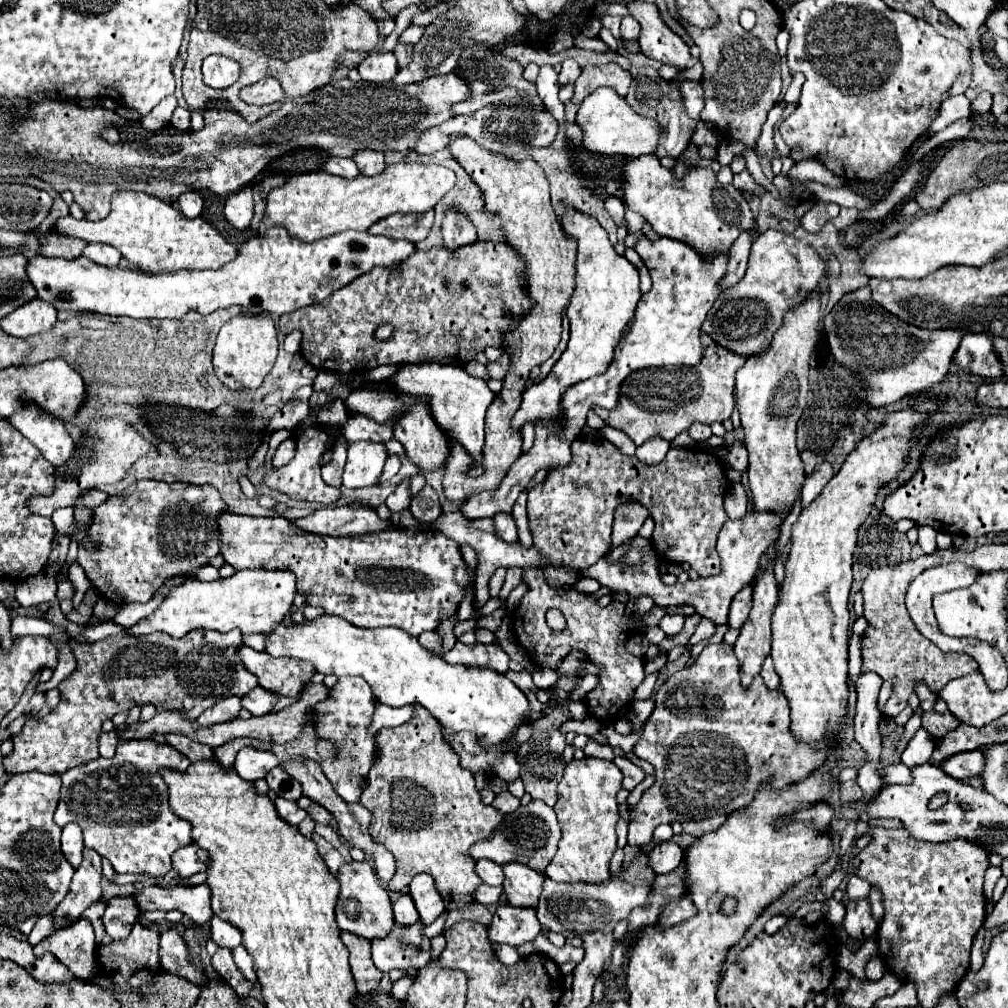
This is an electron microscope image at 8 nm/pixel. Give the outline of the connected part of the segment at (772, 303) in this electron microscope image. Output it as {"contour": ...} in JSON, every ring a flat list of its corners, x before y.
{"contour":[[780,231,762,233,750,247,746,275,740,283,724,289,710,309,702,331,734,353,756,355,768,349,784,315,800,305,824,277,824,261,808,243]]}

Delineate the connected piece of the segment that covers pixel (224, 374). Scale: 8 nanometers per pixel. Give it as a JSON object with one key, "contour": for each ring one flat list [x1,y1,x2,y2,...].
{"contour":[[262,313,254,317,238,315,222,325,216,347,214,347,214,373,228,389,258,389,264,377,274,367,278,355,278,339,276,339,276,325,274,321]]}

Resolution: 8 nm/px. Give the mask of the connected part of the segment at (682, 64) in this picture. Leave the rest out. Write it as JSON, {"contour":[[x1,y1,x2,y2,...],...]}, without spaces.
{"contour":[[630,1,626,7,642,27,638,39,640,51,650,59,676,67,678,73,682,75,688,69,688,59,690,59,688,45,664,25,656,5,644,1]]}

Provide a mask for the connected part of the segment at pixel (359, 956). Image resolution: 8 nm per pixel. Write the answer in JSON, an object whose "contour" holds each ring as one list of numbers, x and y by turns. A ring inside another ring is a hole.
{"contour":[[342,931,340,937,350,951,350,967,352,967,352,975,356,979,358,993,360,995,372,993,378,987,384,973,380,969,376,969,376,965,370,959,370,941,366,941,364,937,346,933,346,931]]}

